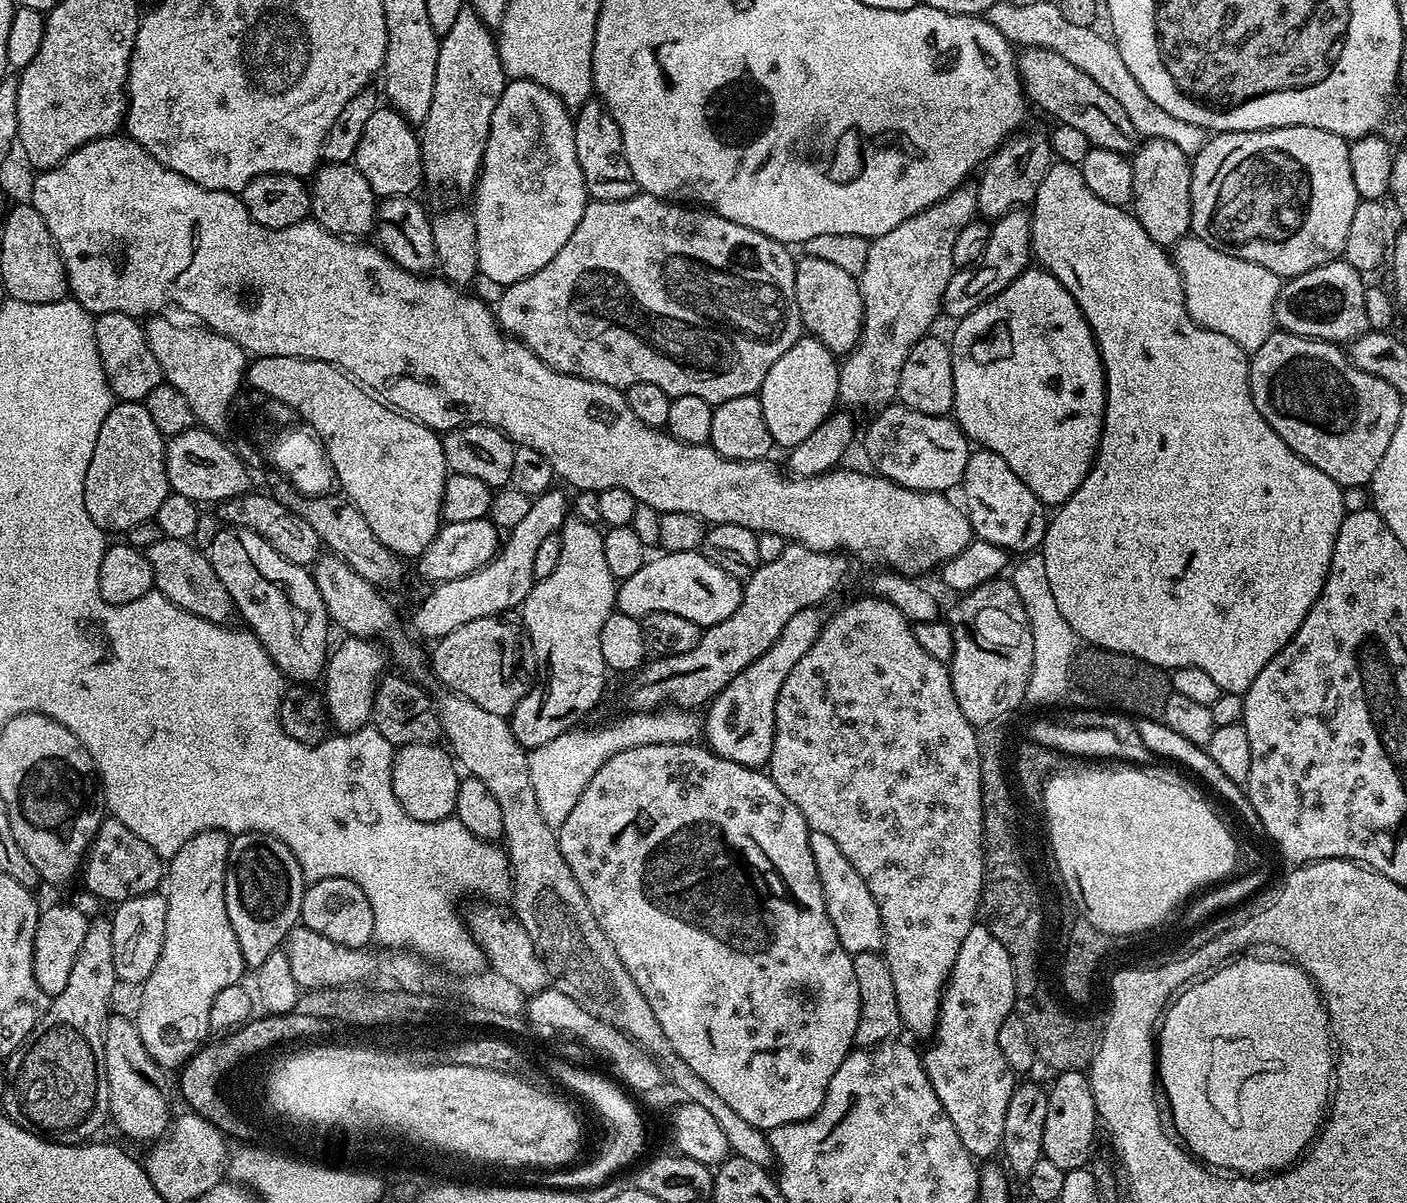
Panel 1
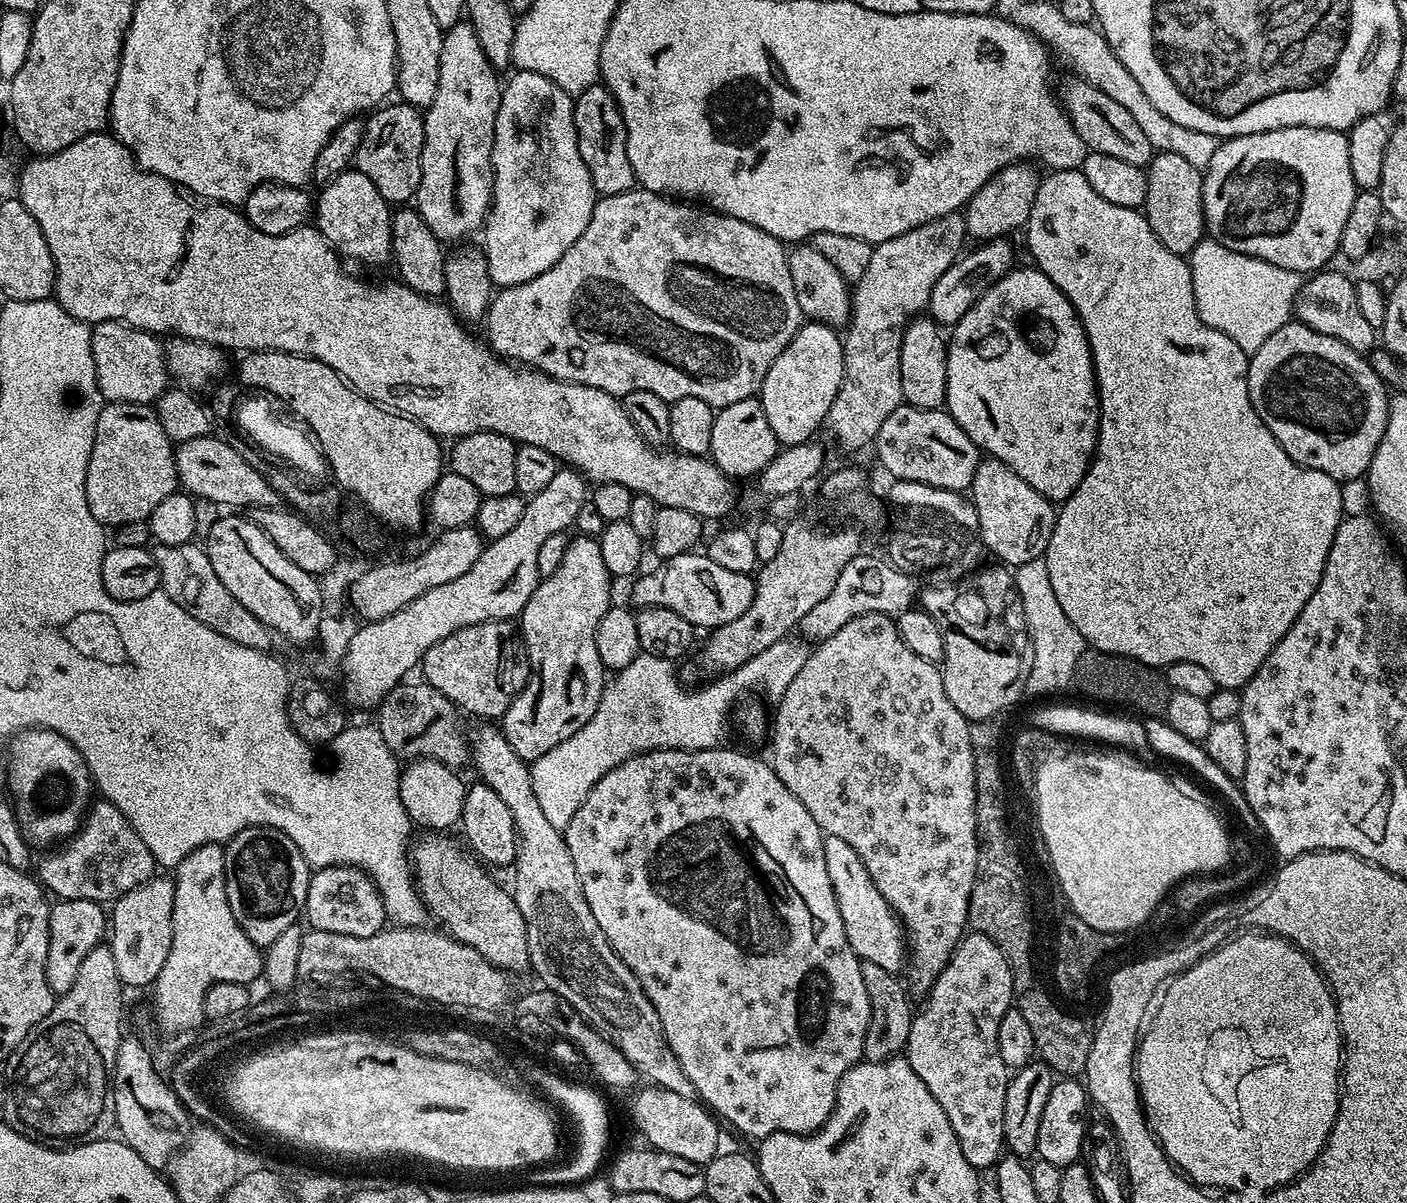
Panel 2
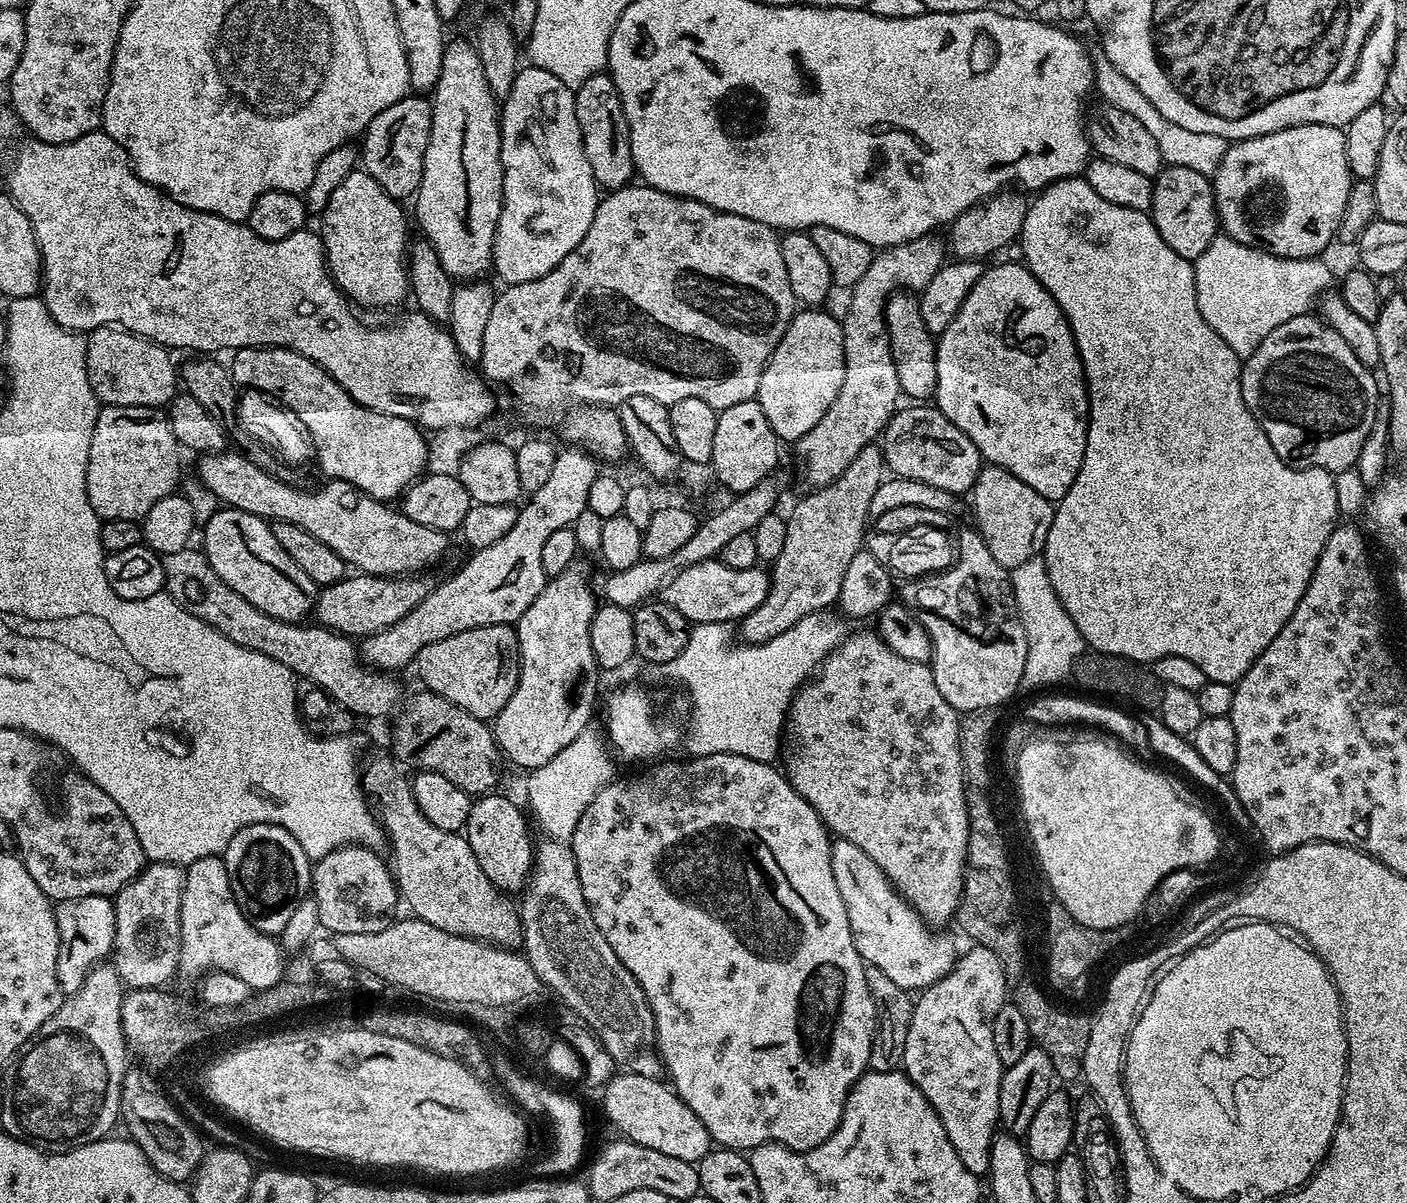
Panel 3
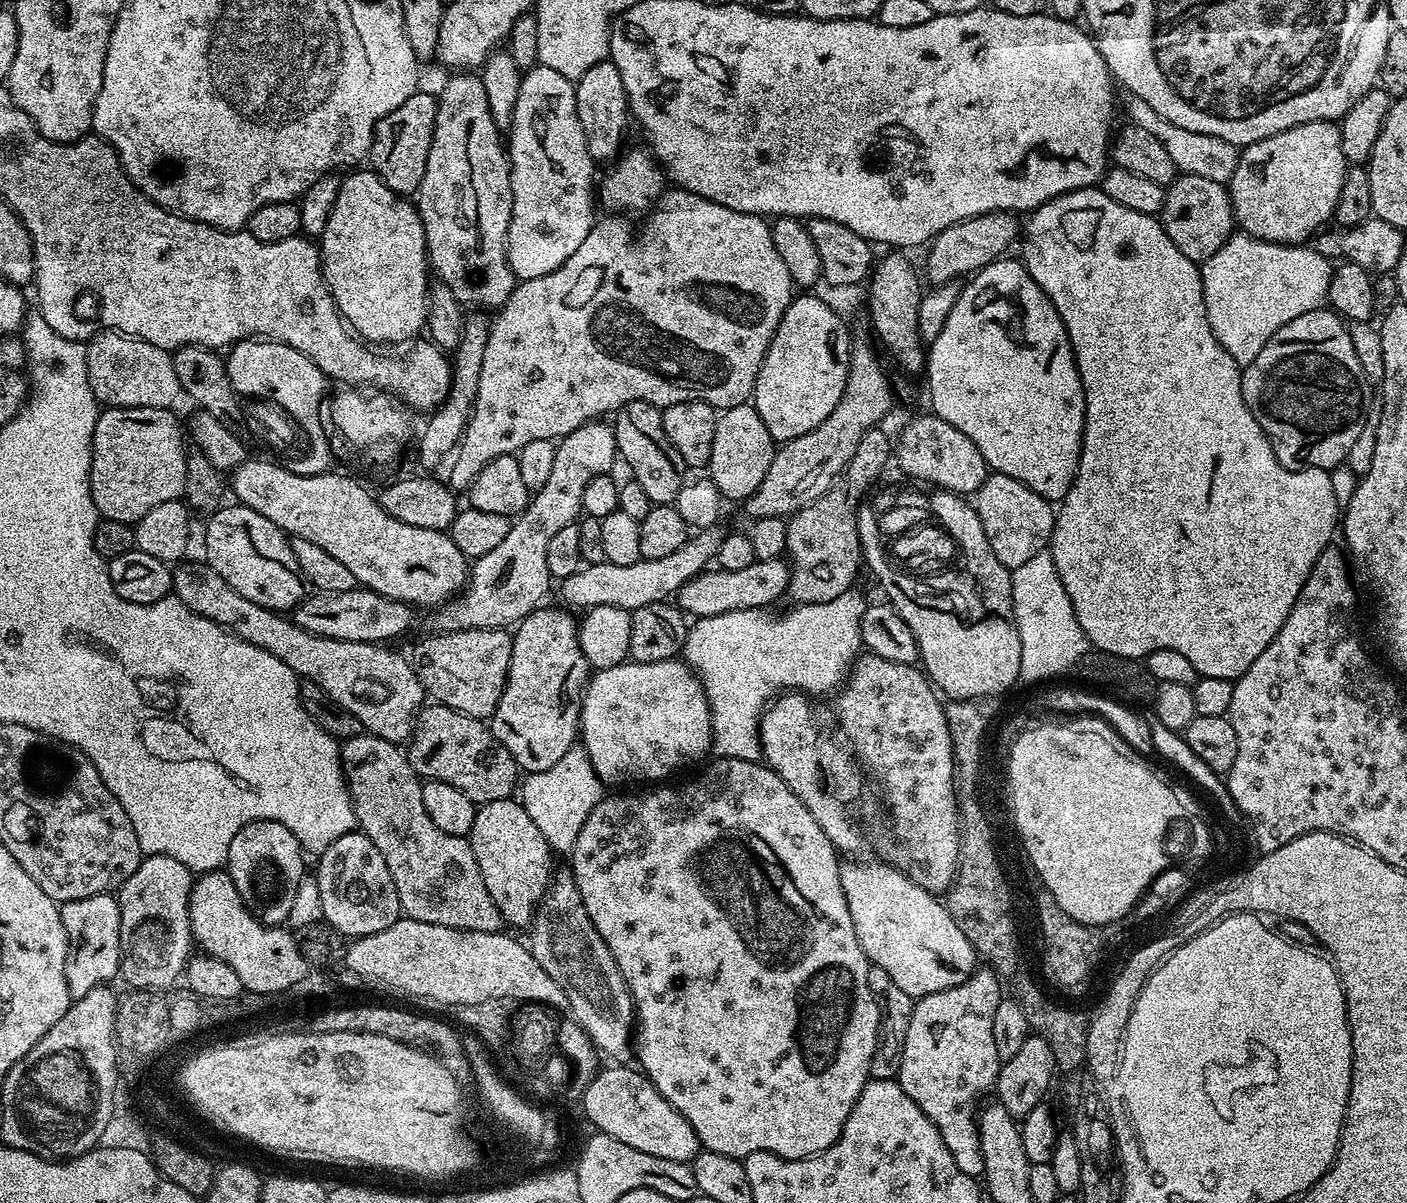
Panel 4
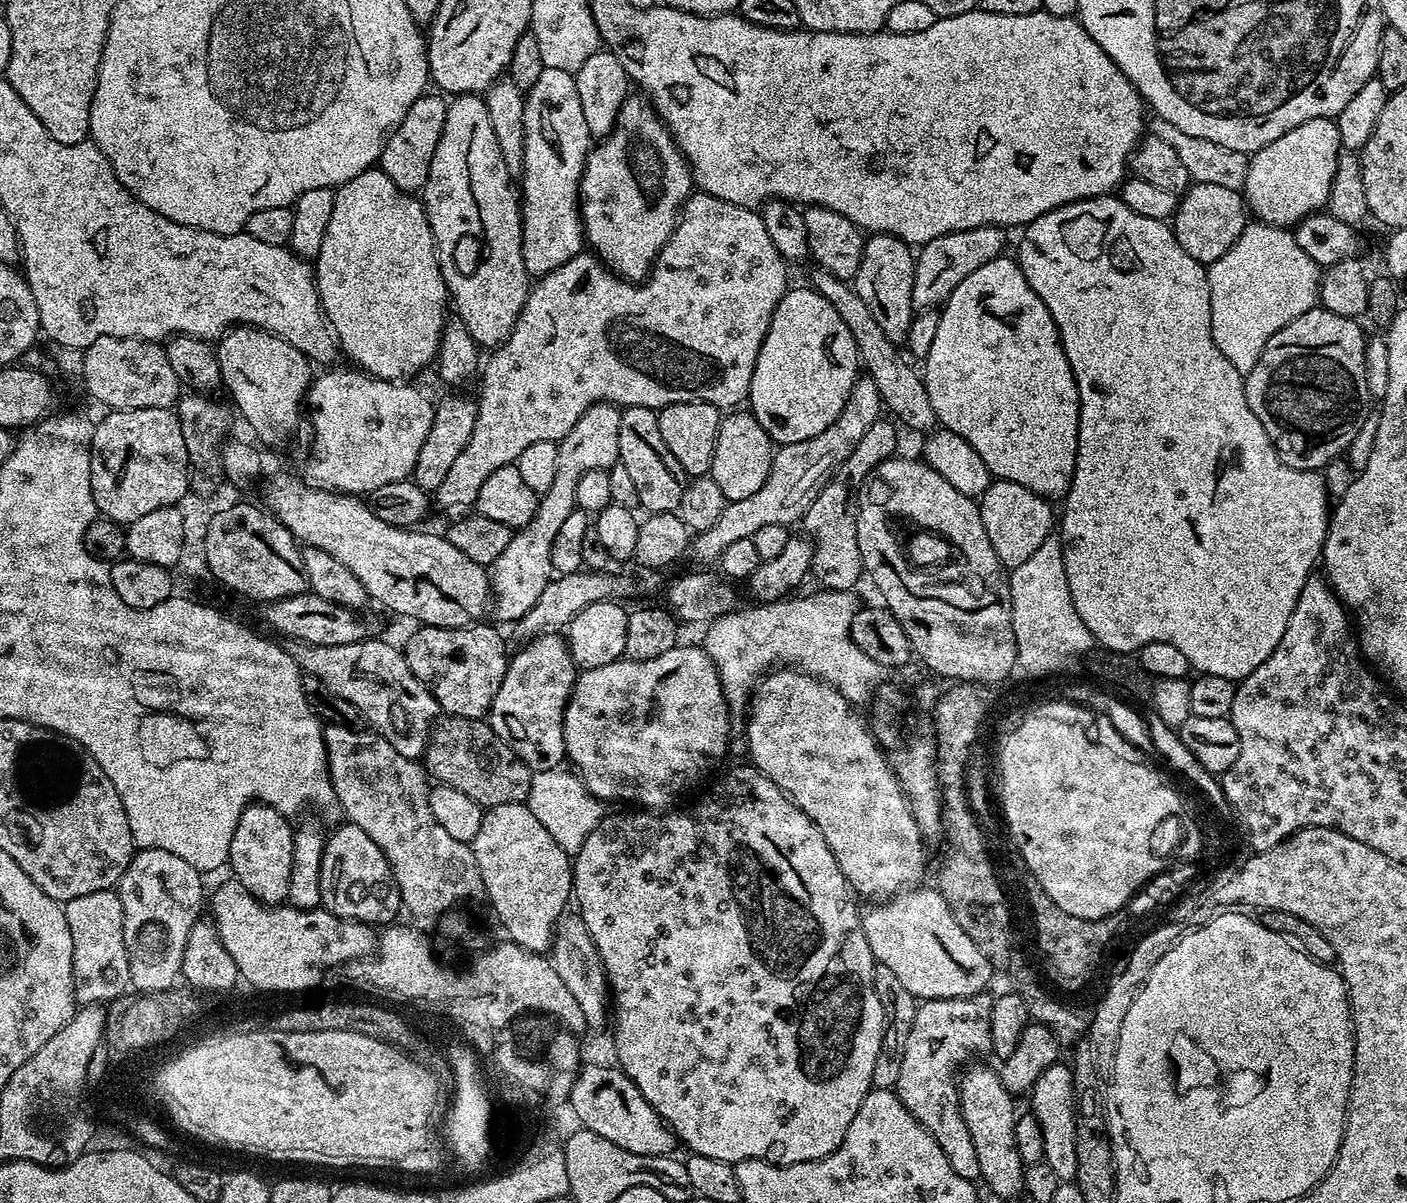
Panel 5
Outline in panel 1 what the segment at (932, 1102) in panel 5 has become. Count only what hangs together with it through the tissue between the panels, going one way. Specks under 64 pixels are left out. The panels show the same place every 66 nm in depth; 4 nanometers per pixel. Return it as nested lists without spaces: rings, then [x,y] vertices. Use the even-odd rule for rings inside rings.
[[[984,923],[973,924],[970,934],[966,934],[962,946],[958,946],[958,958],[954,958],[952,972],[948,975],[948,983],[944,986],[944,996],[940,1000],[940,1021],[936,1023],[936,1031],[930,1040],[932,1048],[923,1049],[922,1052],[924,1069],[930,1078],[930,1086],[934,1086],[934,1094],[938,1094],[938,1102],[942,1102],[942,1110],[946,1110],[950,1122],[954,1122],[954,1130],[958,1130],[958,1138],[962,1138],[962,1146],[966,1146],[966,1150],[973,1158],[981,1158],[980,1156],[992,1158],[995,1157],[992,1156],[995,1152],[997,1155],[1001,1151],[1002,1130],[1006,1126],[1006,1109],[1010,1107],[1010,1098],[1012,1091],[1016,1089],[1018,1076],[1012,1071],[1006,1062],[1006,1058],[1002,1058],[1002,1050],[998,1050],[998,1029],[1002,1027],[1002,1022],[1006,1022],[1008,1016],[1013,1015],[1017,1001],[1018,997],[1014,986],[1014,966],[1010,966],[1010,954],[1006,954],[1006,946],[1002,946],[1002,942],[998,942],[998,938],[994,938],[994,934],[990,934],[990,930]]]

